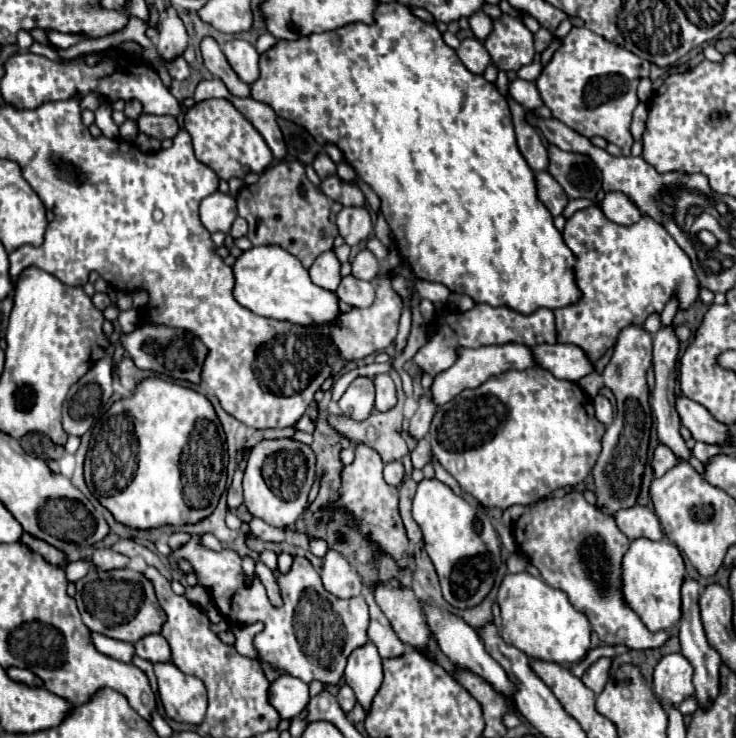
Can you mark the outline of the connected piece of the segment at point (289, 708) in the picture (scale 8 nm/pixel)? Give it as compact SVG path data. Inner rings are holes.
M283 674L275 682L271 682L269 702L281 718L293 720L295 716L299 716L299 712L307 708L309 698L309 684L293 678L291 674Z

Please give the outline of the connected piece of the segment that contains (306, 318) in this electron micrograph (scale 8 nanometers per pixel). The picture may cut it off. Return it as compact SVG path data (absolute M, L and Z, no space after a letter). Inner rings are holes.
M253 246L237 256L233 264L233 296L251 312L275 320L289 320L293 324L331 324L339 316L337 296L311 282L309 272L281 246Z

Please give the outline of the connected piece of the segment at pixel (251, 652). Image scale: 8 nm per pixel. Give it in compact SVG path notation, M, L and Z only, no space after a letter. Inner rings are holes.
M241 626L241 632L237 632L237 642L235 642L235 648L241 656L247 656L247 658L253 658L253 660L259 660L257 658L257 648L253 646L253 638L255 634L259 634L263 630L263 626Z

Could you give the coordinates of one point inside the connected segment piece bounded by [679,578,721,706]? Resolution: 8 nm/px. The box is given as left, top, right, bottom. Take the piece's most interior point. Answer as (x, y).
(695, 647)

